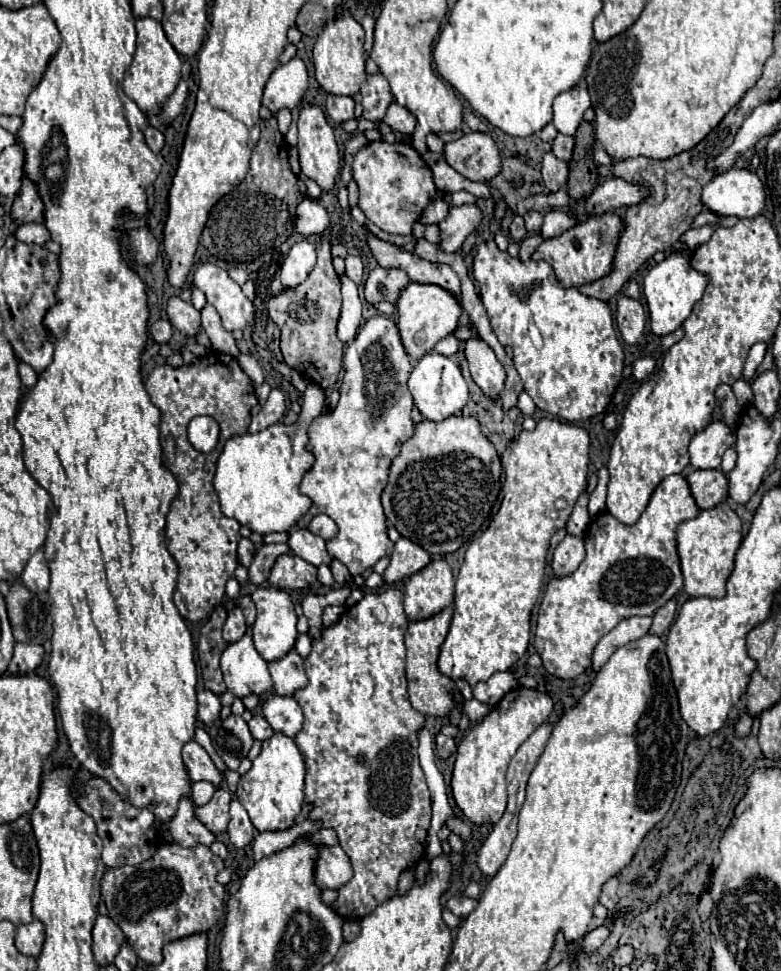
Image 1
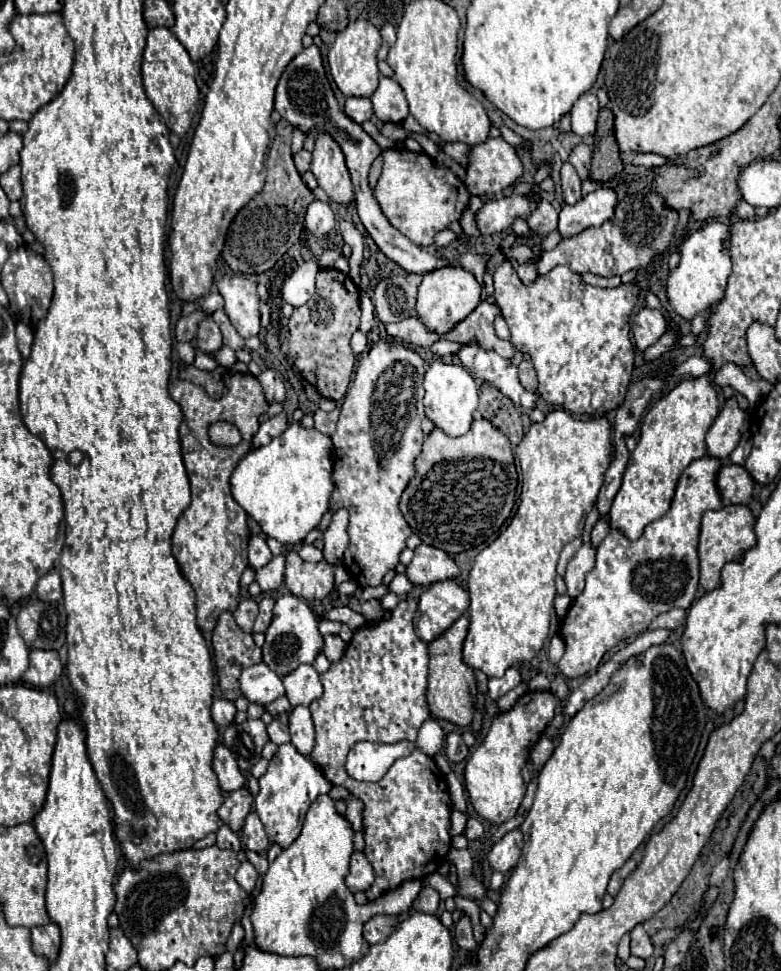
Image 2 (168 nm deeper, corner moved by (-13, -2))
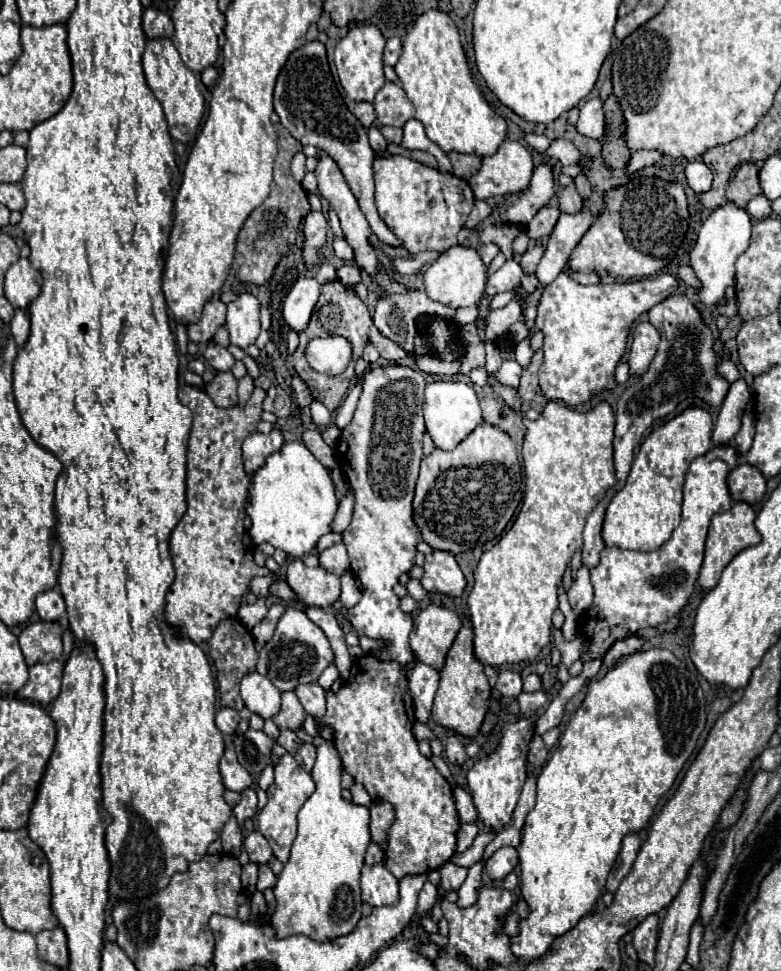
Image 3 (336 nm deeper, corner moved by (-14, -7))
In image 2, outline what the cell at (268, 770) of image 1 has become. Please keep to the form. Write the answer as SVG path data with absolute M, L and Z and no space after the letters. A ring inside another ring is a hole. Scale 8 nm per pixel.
M291 743L279 745L279 751L269 761L263 777L259 777L259 793L255 795L255 813L265 825L269 841L279 843L283 849L289 847L303 827L307 807L323 793L329 793L331 783L321 775L321 771L311 763L309 757L301 755Z

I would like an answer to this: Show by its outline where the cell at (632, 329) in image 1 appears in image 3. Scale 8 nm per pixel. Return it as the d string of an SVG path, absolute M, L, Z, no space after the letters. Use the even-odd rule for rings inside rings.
M640 322L632 332L632 348L628 356L630 376L642 376L656 356L660 342L658 330L650 322Z

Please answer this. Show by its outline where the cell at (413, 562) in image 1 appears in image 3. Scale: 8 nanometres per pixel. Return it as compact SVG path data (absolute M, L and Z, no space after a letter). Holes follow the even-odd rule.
M436 550L426 556L422 586L428 592L442 592L448 596L462 596L466 588L466 578L454 560L452 552Z

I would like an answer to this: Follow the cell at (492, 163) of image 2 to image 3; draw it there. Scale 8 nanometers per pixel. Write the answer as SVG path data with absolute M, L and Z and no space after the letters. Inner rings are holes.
M506 140L494 156L482 160L480 172L476 172L468 184L478 200L518 194L528 188L532 170L534 162L530 150L520 142Z

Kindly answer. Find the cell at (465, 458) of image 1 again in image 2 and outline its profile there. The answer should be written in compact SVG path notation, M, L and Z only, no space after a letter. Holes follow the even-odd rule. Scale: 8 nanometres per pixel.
M475 419L471 429L461 437L449 437L441 429L433 429L423 443L421 455L415 459L415 477L409 481L401 495L401 513L413 533L431 547L447 551L449 555L463 553L467 549L485 545L497 535L503 523L509 519L515 505L517 471L511 455L509 439L493 427L487 419Z

